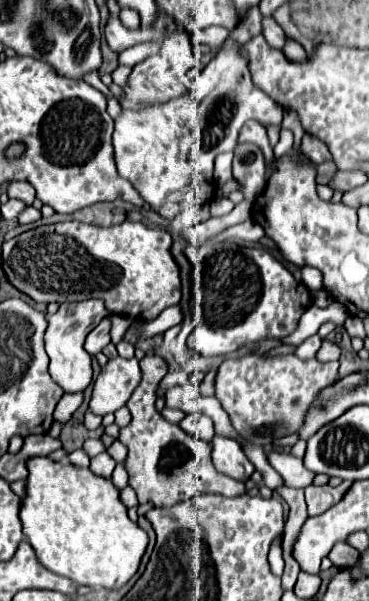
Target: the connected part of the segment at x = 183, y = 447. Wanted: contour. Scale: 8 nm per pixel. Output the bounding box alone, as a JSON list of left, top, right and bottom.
[119,355,241,507]

